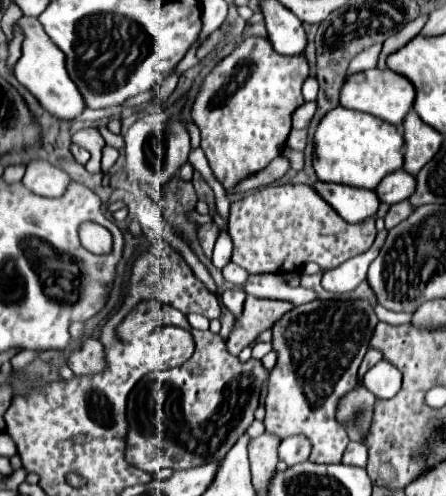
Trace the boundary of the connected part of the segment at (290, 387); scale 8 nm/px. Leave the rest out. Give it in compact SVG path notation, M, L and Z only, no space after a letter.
M319 299L285 313L271 327L277 365L269 373L267 383L265 429L281 439L303 433L313 443L309 461L341 463L349 437L337 423L337 405L345 393L357 387L357 369L369 349L369 337L377 323L375 305L365 299Z

